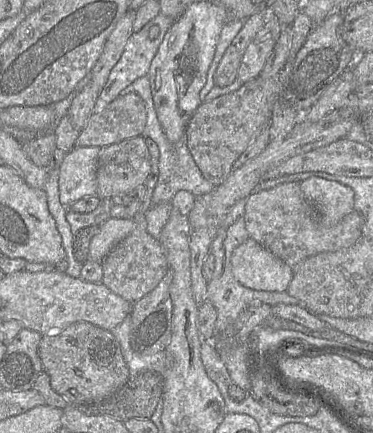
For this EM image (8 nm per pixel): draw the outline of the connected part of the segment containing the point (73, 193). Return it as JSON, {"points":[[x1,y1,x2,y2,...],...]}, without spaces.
{"points":[[75,147,65,155,59,168,59,199,70,207,76,201,97,194,99,147]]}

